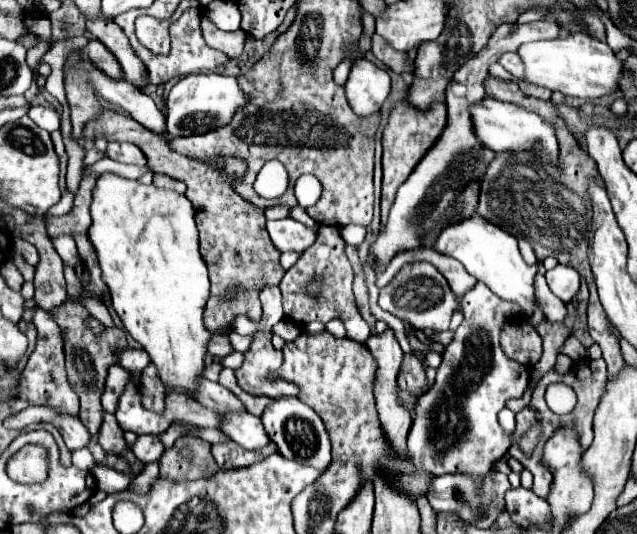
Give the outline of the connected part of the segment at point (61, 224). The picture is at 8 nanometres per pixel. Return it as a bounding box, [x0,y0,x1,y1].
[48,177,96,237]

